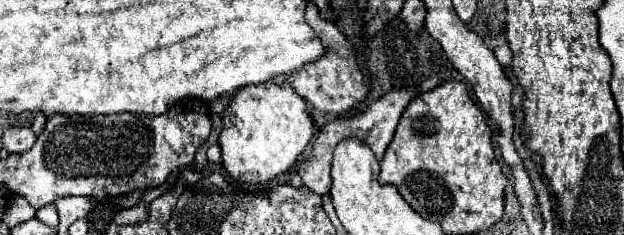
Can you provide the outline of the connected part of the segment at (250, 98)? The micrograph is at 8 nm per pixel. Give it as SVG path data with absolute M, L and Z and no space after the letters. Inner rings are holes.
M274 79L262 83L262 85L248 85L236 91L236 95L230 99L222 113L222 133L218 137L220 149L222 149L222 165L228 171L230 177L238 181L246 181L252 185L264 185L272 181L274 177L288 173L294 163L298 161L300 153L306 149L308 141L312 139L316 127L308 113L306 101L294 91L292 85L284 83L278 85Z

